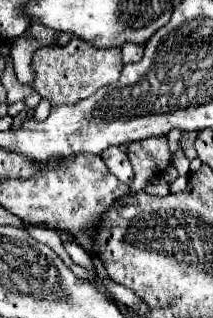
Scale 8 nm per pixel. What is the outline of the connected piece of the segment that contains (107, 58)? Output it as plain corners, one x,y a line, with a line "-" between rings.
73,38
65,46
39,48
33,54
31,66
37,72
33,88
45,100
49,100
53,106
59,106
59,104
75,104
83,98
89,98
91,94
95,94
95,90
99,90
99,86
105,86
107,82
117,82
123,62
121,62
119,48
103,50
81,38

